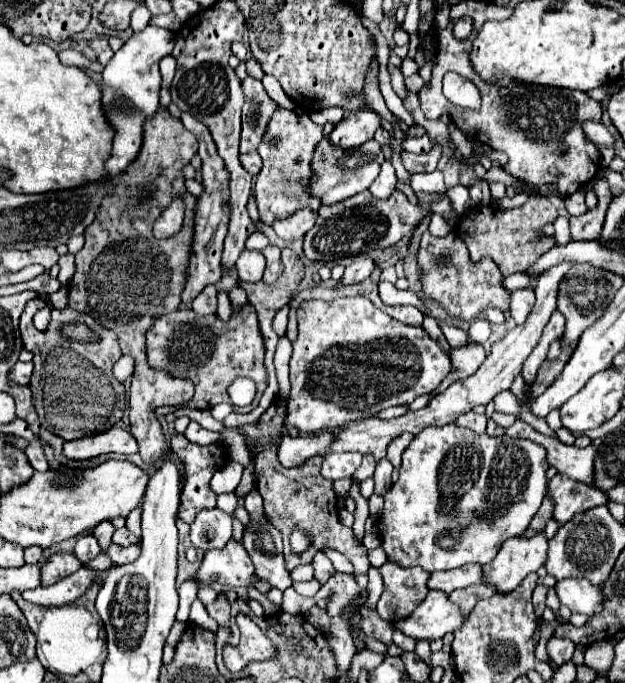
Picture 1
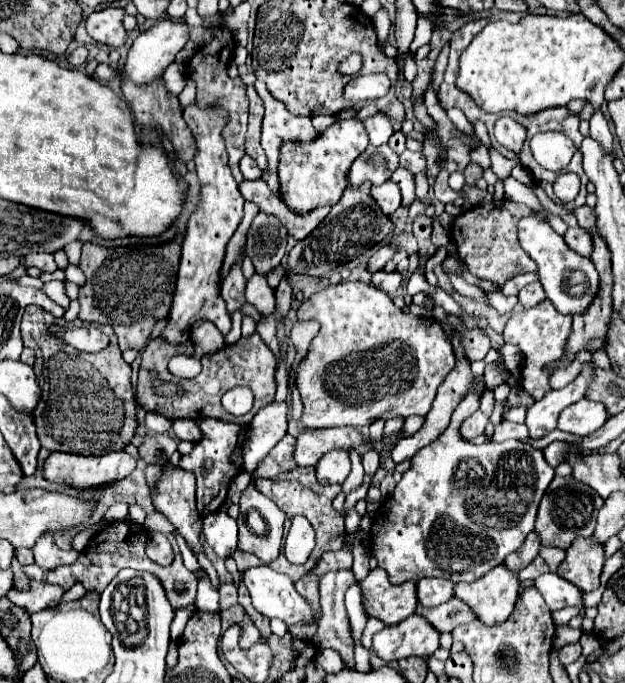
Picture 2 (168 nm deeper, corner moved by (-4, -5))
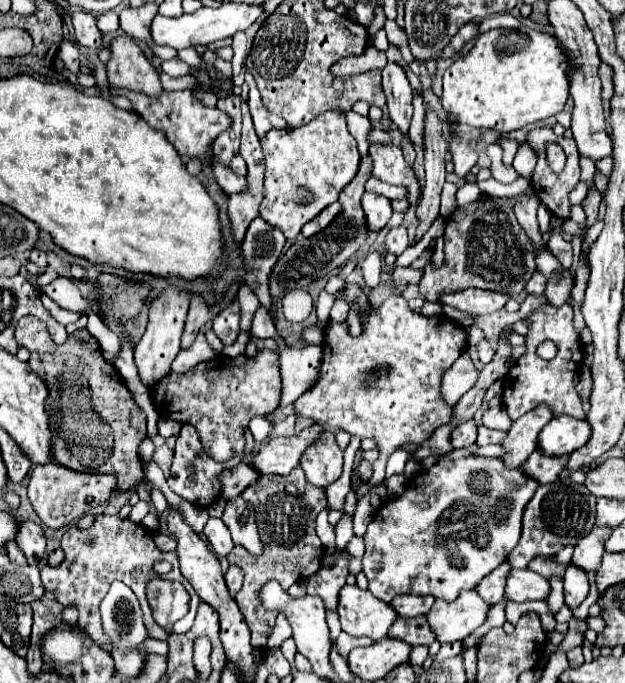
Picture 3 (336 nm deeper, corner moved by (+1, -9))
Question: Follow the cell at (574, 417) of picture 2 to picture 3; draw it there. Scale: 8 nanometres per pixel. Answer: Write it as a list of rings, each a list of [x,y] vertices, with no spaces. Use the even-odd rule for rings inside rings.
[[[568,415],[554,417],[540,433],[538,447],[546,455],[564,455],[572,453],[588,443],[592,435],[590,423],[586,419],[576,419]]]

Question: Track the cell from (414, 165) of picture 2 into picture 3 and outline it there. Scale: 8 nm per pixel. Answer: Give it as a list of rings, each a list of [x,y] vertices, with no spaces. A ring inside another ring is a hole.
[[[374,177],[368,179],[366,191],[380,193],[380,195],[384,195],[384,197],[388,197],[388,199],[408,199],[408,189],[406,189],[406,187],[400,187],[400,185],[388,185],[388,183],[376,181]]]

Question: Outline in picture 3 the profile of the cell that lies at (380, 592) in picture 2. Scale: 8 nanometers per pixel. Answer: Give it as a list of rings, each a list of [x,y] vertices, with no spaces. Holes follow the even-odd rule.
[[[344,585],[340,591],[338,615],[342,631],[352,637],[366,635],[372,641],[384,639],[398,617],[390,603],[380,601],[368,589],[360,589],[358,585]]]

